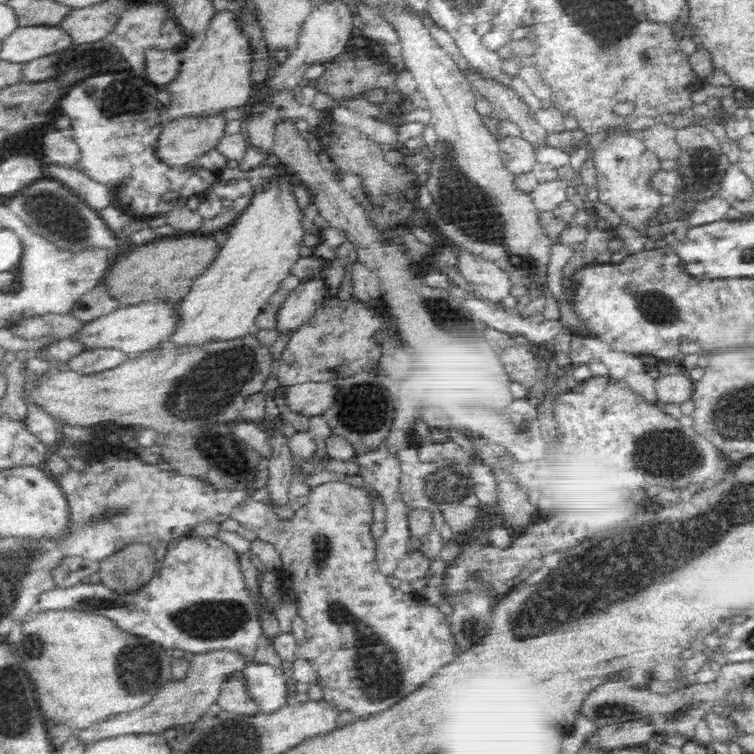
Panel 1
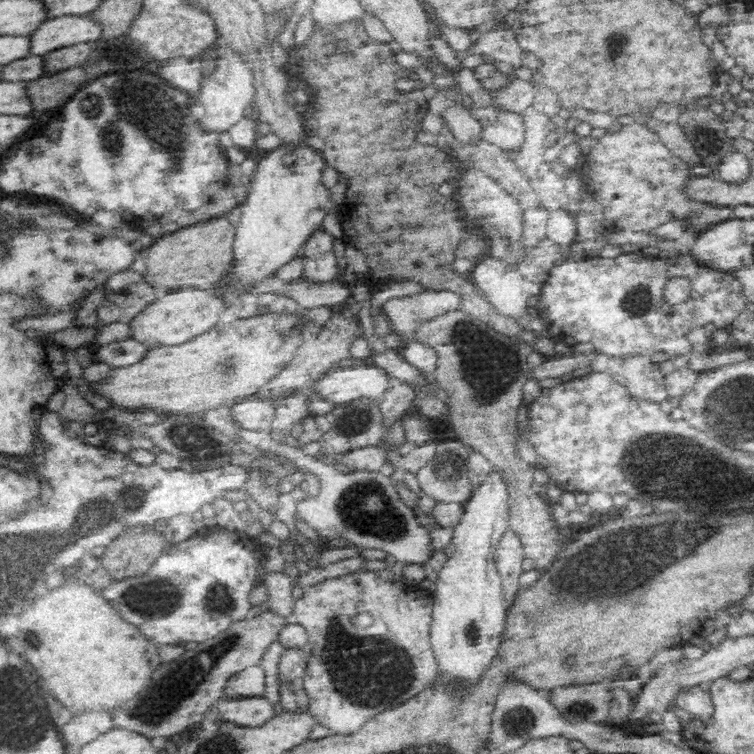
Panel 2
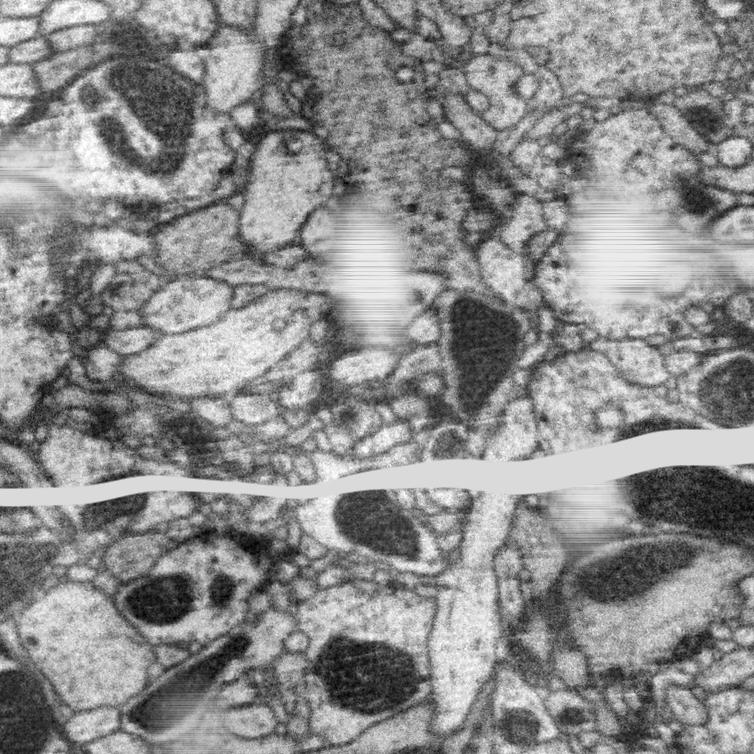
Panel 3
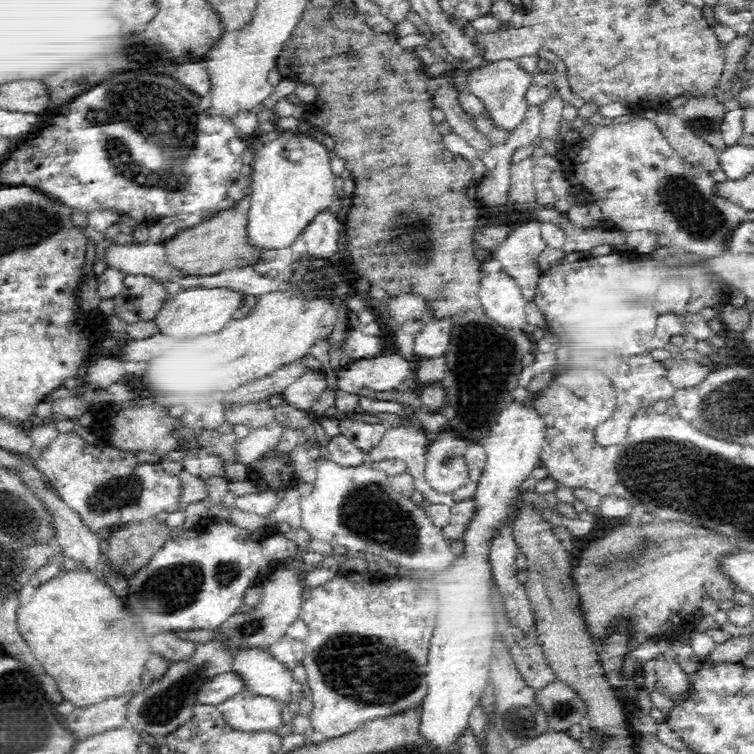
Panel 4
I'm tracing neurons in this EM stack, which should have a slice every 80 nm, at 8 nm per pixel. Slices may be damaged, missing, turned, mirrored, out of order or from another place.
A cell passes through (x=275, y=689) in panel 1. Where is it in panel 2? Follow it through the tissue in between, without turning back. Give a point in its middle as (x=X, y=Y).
(x=252, y=682)

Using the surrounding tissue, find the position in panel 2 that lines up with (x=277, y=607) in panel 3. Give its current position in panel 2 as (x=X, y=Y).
(x=276, y=599)

